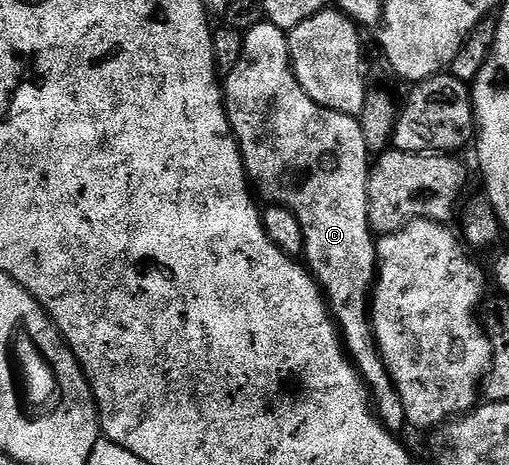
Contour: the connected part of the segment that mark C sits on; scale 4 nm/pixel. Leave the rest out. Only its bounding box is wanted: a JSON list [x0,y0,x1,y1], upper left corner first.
[223,40,407,431]

